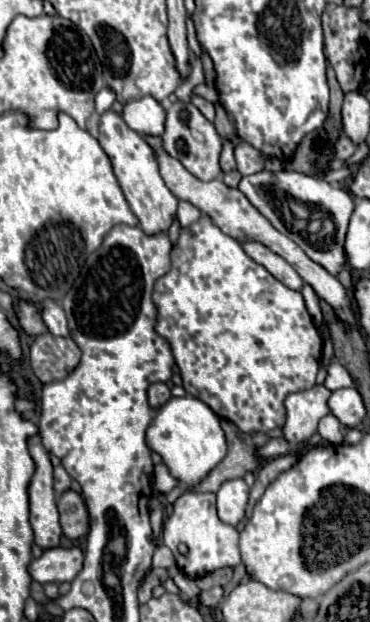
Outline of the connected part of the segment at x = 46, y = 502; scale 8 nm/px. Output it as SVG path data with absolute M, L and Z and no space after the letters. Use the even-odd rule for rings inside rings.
M40 434L30 436L28 450L34 460L34 476L28 484L30 526L34 530L34 542L40 548L54 548L60 544L62 528L58 522L52 464L46 448L42 448Z

